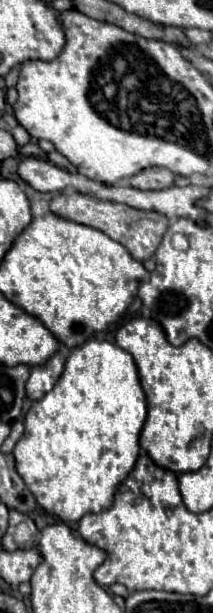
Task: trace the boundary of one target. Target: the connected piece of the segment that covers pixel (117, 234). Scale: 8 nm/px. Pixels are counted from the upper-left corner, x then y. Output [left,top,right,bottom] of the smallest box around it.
[51,192,169,262]

